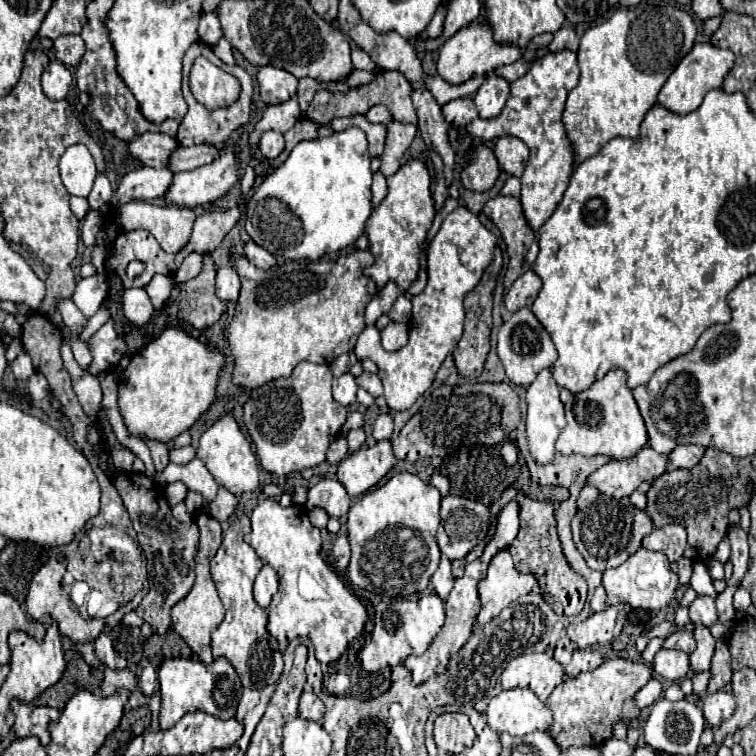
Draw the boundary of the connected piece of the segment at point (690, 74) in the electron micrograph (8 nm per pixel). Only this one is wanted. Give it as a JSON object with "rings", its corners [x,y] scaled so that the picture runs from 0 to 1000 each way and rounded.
{"rings":[[[921,57],[878,110],[870,126],[870,136],[899,152],[923,144],[937,120],[955,115],[958,99],[963,99],[963,94],[968,91],[968,83],[974,83],[974,73],[968,73],[968,67],[942,62],[942,57]]]}

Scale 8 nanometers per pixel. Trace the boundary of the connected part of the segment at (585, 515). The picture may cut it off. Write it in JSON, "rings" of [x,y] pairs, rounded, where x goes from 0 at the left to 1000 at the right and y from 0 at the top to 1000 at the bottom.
{"rings":[[[794,655],[783,668],[778,668],[772,676],[765,676],[757,687],[759,721],[775,739],[778,750],[788,755],[823,747],[836,731],[847,726],[849,713],[862,702],[865,702],[862,687],[854,681],[854,676],[836,671],[831,657],[810,660],[804,655]]]}

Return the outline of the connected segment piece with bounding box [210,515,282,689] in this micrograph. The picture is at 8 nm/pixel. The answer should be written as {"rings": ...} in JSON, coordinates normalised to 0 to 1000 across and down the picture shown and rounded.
{"rings":[[[317,681],[299,702],[296,716],[278,742],[280,750],[280,766],[291,784],[291,792],[299,803],[296,821],[286,829],[280,837],[280,864],[286,869],[299,869],[323,909],[352,909],[357,903],[365,903],[373,890],[373,864],[368,861],[368,848],[354,843],[354,811],[336,795],[333,790],[333,774],[336,766],[349,747],[347,739],[336,731],[336,726],[320,713],[323,705],[331,702],[331,684]]]}

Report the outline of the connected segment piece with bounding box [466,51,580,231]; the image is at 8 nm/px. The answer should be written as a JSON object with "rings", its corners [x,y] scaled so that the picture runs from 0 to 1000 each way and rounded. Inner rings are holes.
{"rings":[[[735,67],[704,81],[701,94],[675,110],[675,128],[659,155],[630,157],[616,171],[624,181],[638,187],[653,187],[667,179],[685,181],[701,197],[701,213],[690,231],[690,274],[704,306],[733,282],[746,253],[751,250],[754,234],[759,229],[759,200],[757,187],[746,173],[746,131],[751,120],[767,107],[767,89],[759,67]]]}

